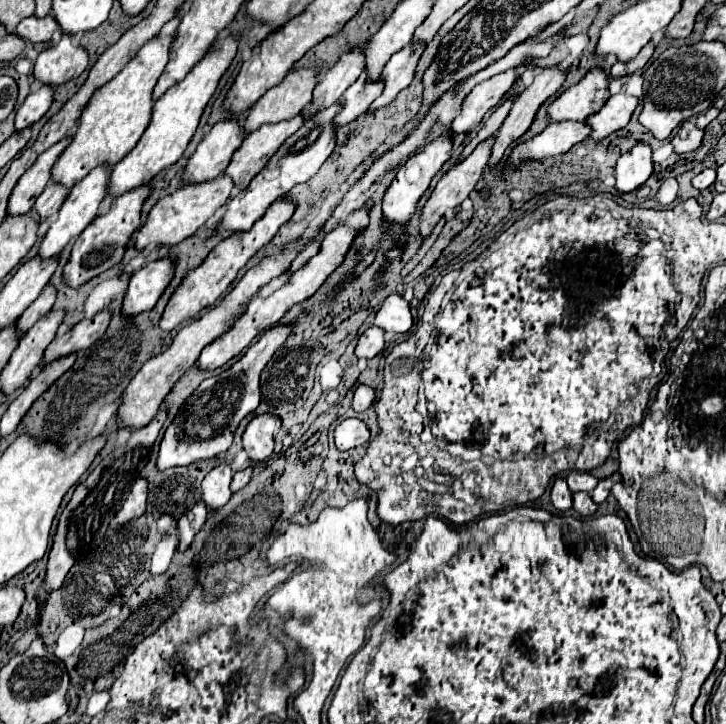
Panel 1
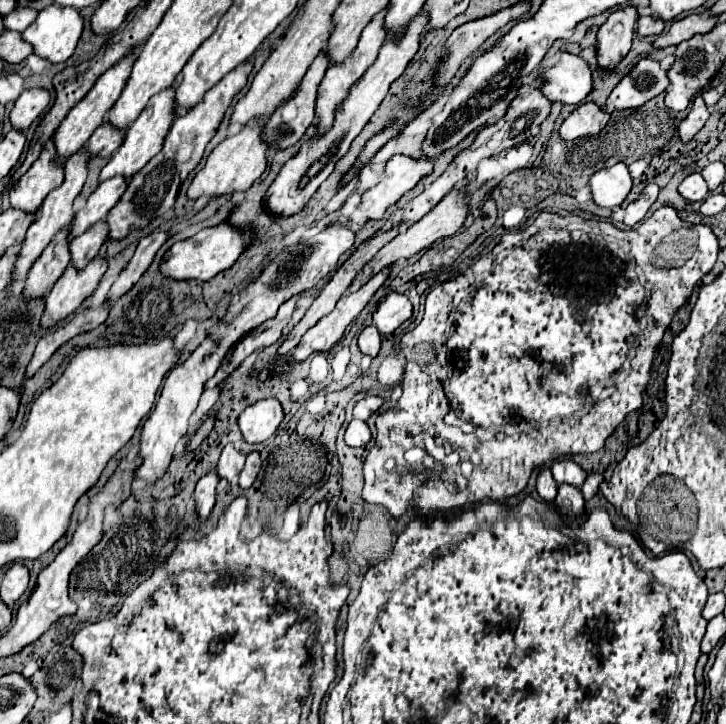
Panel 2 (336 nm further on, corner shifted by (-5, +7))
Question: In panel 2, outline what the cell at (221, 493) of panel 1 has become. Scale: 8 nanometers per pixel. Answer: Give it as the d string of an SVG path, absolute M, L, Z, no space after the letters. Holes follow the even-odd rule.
M228 444L228 446L222 450L222 456L220 456L218 466L216 466L216 474L218 474L220 478L226 478L228 482L234 480L234 478L242 472L242 468L244 468L244 458L246 458L244 454L236 452L234 446Z

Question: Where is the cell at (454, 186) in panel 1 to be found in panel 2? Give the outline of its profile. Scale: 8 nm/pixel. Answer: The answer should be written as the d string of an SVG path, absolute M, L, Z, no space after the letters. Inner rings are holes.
M384 268L382 272L378 272L376 276L372 276L360 290L344 294L336 308L322 316L318 320L316 326L312 326L300 340L300 344L292 350L294 362L302 362L306 356L310 356L312 352L322 352L322 350L330 350L342 336L346 326L364 310L364 306L368 304L368 300L374 296L374 292L386 282L386 278L390 276L390 268Z

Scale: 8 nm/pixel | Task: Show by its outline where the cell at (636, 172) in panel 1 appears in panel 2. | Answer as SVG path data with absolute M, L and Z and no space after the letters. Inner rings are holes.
M624 162L614 164L612 168L604 168L590 178L592 198L598 206L614 208L620 206L632 190L632 176Z

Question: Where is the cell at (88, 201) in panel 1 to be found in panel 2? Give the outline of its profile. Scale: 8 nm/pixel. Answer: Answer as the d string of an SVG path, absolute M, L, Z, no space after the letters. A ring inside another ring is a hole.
M170 86L170 90L164 90L164 92L160 92L160 94L150 98L150 102L142 110L142 114L128 126L122 146L112 154L110 162L102 168L98 180L104 182L104 180L108 180L112 176L124 176L126 180L130 180L142 166L148 164L148 160L152 156L156 156L160 152L162 140L164 140L166 132L170 130L172 118L174 118L174 86Z

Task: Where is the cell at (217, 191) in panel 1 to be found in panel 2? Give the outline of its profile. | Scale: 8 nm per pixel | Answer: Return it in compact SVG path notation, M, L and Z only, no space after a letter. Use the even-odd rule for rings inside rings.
M252 120L238 134L222 140L208 156L204 168L194 176L188 188L188 200L196 200L200 196L220 198L232 192L246 192L254 184L254 180L262 176L266 168L266 144L262 144L260 132L262 132L262 122Z

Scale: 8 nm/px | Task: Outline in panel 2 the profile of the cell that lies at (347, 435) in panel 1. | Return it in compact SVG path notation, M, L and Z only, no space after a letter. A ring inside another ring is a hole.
M352 420L344 432L344 440L348 446L366 446L370 440L370 428L362 420Z

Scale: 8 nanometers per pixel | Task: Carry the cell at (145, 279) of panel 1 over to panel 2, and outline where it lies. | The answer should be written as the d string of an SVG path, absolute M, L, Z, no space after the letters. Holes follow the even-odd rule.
M222 222L218 226L200 230L196 236L192 236L188 240L180 240L180 242L172 244L172 248L162 256L160 270L170 280L190 280L190 278L212 280L218 272L228 270L250 242L252 242L252 234L248 230L246 230L246 234L240 234L230 224Z

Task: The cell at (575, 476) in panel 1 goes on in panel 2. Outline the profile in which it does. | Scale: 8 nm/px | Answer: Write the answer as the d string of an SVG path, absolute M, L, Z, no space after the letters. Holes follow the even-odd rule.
M562 458L562 460L556 460L552 466L550 466L552 474L554 474L554 480L558 484L572 484L572 486L582 486L588 472L578 466L572 458Z

